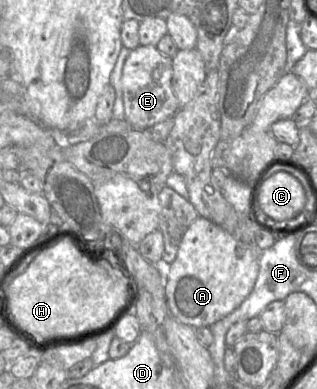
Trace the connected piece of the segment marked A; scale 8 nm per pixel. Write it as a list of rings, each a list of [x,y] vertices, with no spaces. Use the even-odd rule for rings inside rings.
[[[198,216],[184,233],[176,259],[165,267],[165,292],[171,314],[181,323],[200,327],[211,326],[233,312],[255,286],[260,252],[256,246],[245,244],[214,222]]]

